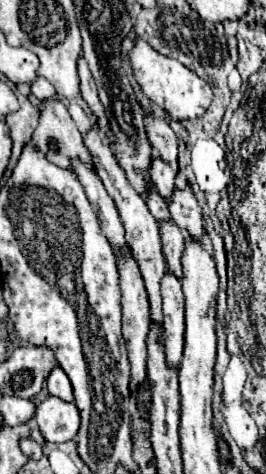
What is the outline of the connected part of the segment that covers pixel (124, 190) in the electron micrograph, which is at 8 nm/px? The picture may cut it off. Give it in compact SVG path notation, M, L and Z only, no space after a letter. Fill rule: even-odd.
M90 128L84 134L84 146L88 148L88 152L92 152L92 164L96 174L100 176L106 192L110 194L110 198L114 200L126 236L128 236L128 246L132 248L134 258L138 260L142 278L144 278L144 286L148 292L148 300L150 300L150 320L152 322L162 322L162 300L160 300L160 280L166 272L166 264L164 264L164 256L162 256L162 244L160 244L160 234L158 234L158 222L152 220L152 214L148 212L148 206L144 202L144 198L132 188L132 184L128 184L128 178L124 176L124 172L120 172L120 164L116 164L116 156L112 156L112 148L102 140L100 132Z

